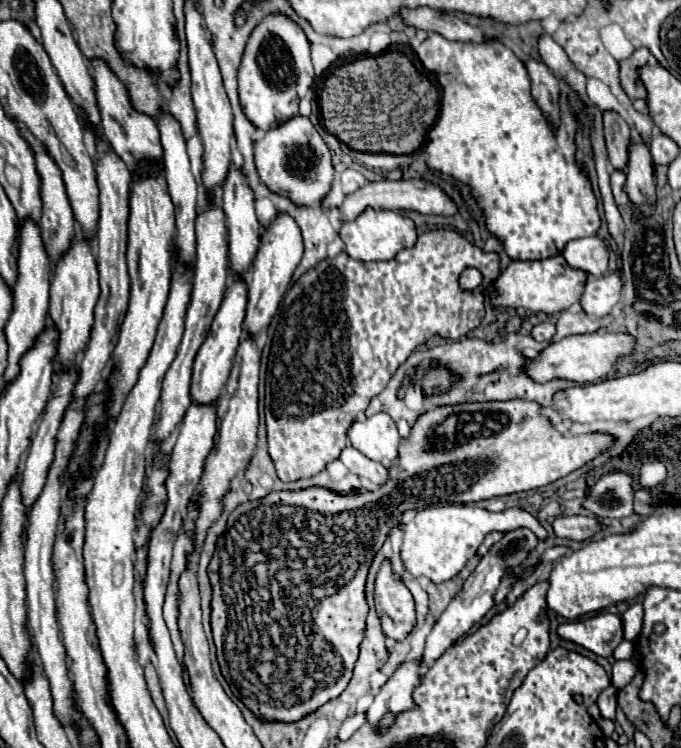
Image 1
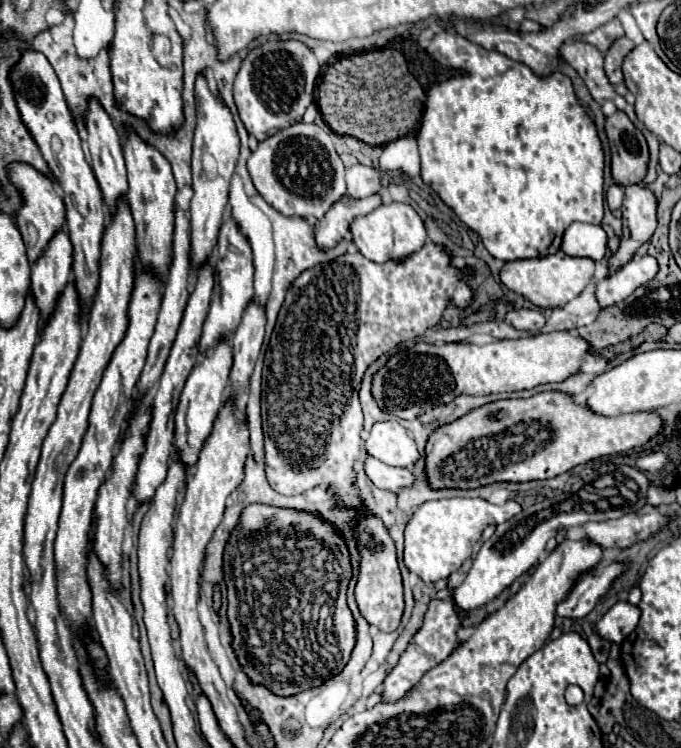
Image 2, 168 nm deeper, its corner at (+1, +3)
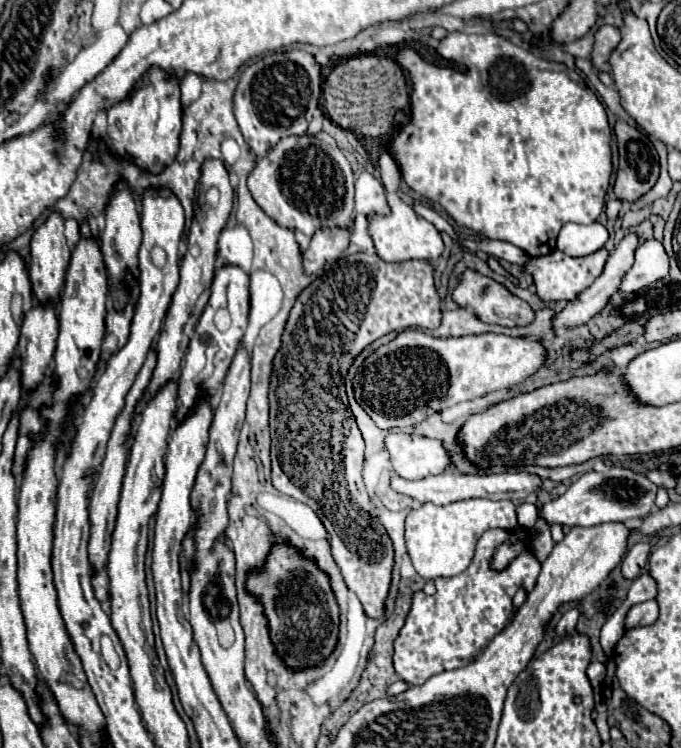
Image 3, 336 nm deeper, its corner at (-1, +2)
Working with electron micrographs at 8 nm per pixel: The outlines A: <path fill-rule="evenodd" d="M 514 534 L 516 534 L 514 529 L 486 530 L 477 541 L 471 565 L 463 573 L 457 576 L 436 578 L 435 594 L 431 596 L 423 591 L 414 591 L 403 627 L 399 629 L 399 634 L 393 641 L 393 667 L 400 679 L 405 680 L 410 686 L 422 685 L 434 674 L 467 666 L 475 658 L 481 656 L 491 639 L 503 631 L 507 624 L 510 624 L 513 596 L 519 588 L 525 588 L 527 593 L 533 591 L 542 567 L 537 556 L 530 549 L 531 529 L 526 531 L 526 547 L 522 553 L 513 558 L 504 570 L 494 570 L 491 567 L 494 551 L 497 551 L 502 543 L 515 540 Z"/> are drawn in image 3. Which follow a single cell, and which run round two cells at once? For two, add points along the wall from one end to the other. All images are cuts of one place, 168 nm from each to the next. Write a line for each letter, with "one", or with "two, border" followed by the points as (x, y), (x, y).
A: one

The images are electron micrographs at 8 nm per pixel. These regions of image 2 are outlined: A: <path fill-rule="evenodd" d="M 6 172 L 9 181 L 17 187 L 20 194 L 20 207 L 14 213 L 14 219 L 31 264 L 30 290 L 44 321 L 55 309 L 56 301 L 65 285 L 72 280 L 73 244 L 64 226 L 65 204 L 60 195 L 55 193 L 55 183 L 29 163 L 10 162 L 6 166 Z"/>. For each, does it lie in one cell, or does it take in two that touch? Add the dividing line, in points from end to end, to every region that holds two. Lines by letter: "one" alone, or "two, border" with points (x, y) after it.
A: two, border (64, 227), (60, 228), (48, 240), (46, 246), (32, 264)

